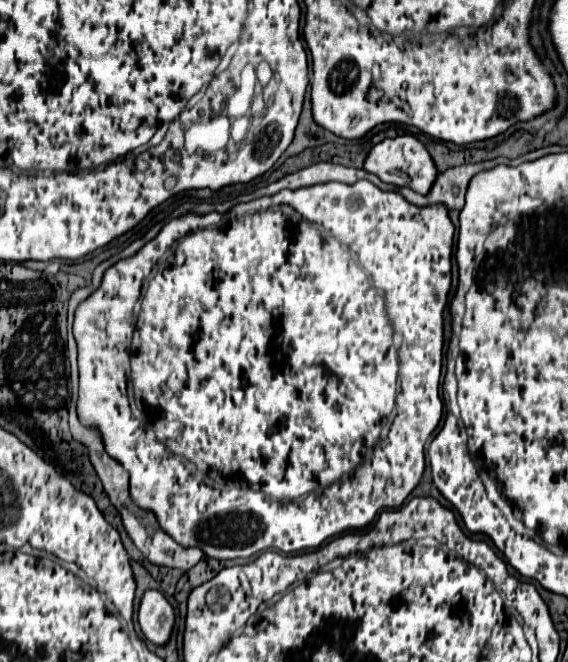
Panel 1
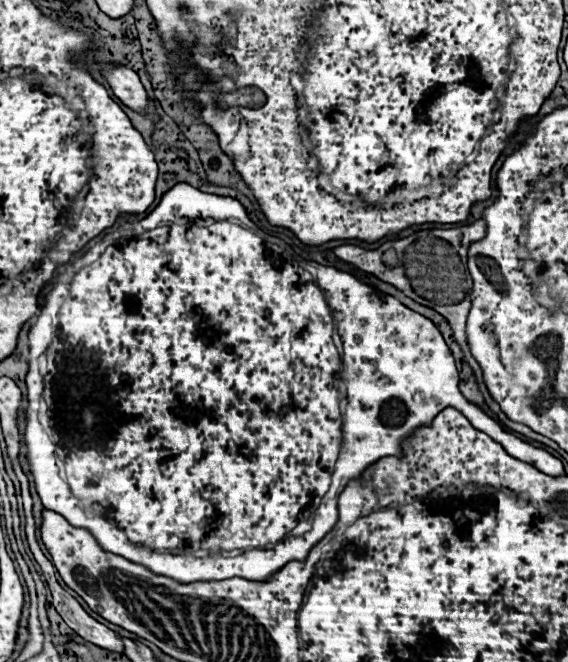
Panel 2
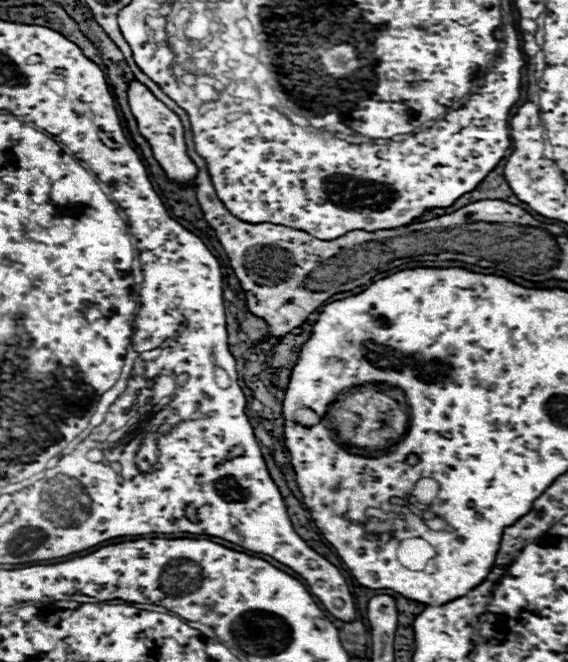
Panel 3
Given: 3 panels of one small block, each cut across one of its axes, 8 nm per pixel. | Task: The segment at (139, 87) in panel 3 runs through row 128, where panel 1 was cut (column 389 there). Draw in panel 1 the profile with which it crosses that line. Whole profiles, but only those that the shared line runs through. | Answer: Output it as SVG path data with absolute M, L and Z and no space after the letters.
M398 136L394 140L382 140L380 144L376 144L364 162L364 170L376 174L382 182L388 182L400 188L406 186L418 194L428 194L438 176L432 156L424 148L424 144L414 136Z

